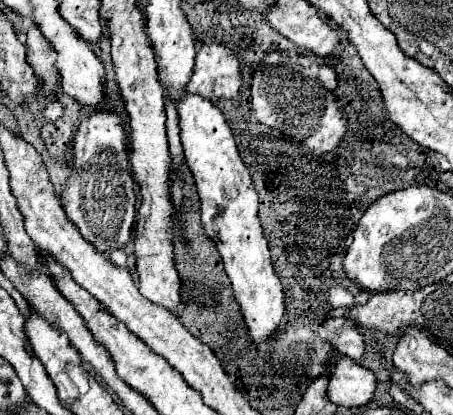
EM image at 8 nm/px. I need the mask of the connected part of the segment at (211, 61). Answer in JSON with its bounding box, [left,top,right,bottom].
[184,35,242,101]

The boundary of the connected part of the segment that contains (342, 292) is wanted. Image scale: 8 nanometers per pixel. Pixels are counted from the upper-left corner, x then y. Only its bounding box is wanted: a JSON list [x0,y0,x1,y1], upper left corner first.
[326,287,354,308]

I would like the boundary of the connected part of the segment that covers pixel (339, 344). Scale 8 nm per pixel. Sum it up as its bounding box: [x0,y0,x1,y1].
[324,317,364,361]

